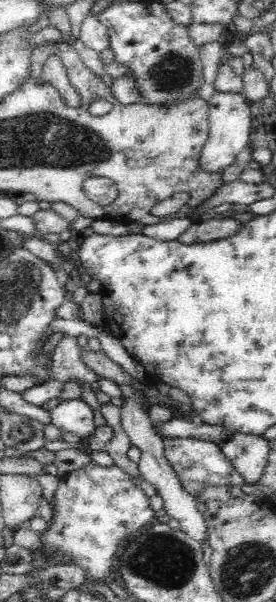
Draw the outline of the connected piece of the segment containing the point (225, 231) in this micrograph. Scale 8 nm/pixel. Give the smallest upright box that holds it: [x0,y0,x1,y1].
[177,216,242,245]

